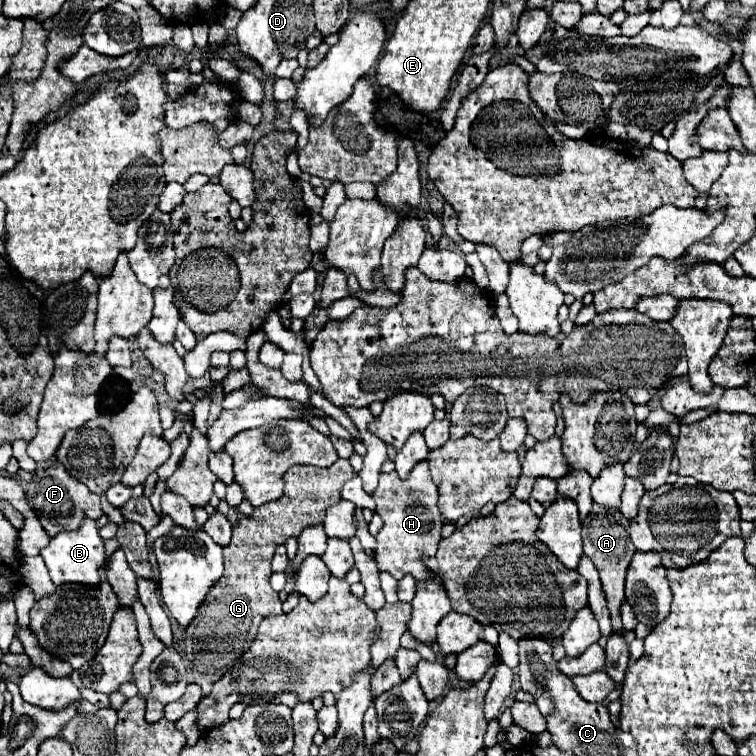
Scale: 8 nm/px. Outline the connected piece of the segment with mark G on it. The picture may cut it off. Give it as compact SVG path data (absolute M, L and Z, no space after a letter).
M339 458L329 468L293 466L285 474L283 498L255 508L251 518L241 514L239 526L233 528L231 544L223 548L225 574L221 582L217 582L215 590L211 590L211 594L207 596L203 608L199 608L199 616L195 618L191 628L185 630L185 656L191 668L193 682L199 684L203 690L203 698L211 694L217 678L221 680L221 676L235 666L239 656L249 650L261 620L281 614L279 594L269 586L271 558L277 544L285 544L293 536L297 538L307 526L323 524L327 508L335 506L341 500L341 486L353 476L355 472L349 460L343 458Z

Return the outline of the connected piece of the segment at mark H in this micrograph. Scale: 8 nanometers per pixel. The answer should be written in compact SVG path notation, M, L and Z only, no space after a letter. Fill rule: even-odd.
M425 460L419 462L407 480L401 480L395 474L395 470L389 474L381 474L373 500L377 504L377 514L385 522L381 532L375 536L377 538L375 562L379 570L389 572L397 580L401 580L405 574L411 574L419 582L433 578L431 570L423 564L423 558L437 554L443 518L437 508L437 486L431 480L427 462Z

